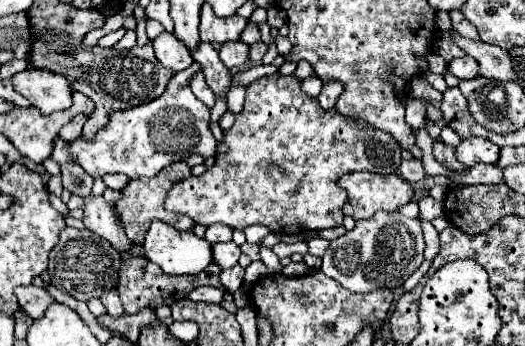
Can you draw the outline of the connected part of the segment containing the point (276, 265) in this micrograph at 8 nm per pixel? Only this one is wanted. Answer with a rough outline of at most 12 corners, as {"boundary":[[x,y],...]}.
{"boundary":[[262,246],[260,256],[270,274],[281,272],[280,258]]}

